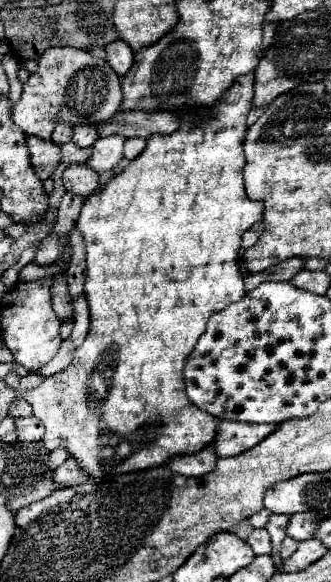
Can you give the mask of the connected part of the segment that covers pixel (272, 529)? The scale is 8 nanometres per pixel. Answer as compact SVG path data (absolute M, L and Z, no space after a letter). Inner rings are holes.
M272 515L270 521L268 521L268 525L266 525L266 531L274 539L274 553L272 553L272 557L276 559L276 563L278 563L278 545L286 537L286 525L288 525L288 521L290 521L290 515Z

